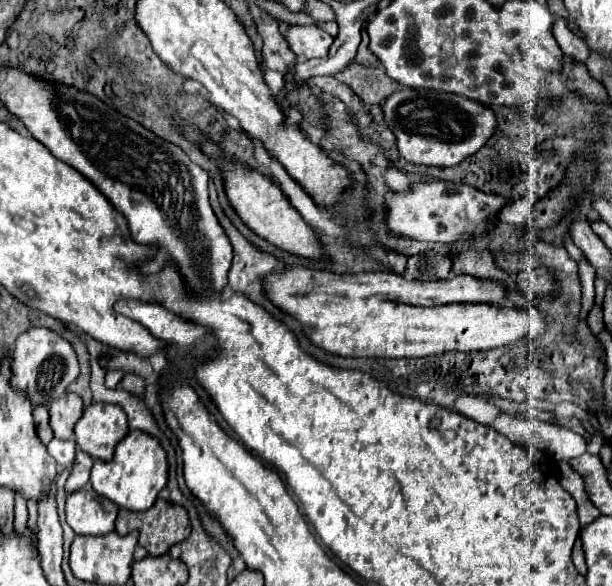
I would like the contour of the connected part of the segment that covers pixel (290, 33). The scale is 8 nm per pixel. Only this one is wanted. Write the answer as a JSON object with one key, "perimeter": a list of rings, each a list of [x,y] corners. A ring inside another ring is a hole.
{"perimeter":[[[286,26],[284,38],[298,58],[320,58],[328,54],[334,38],[318,26]]]}

